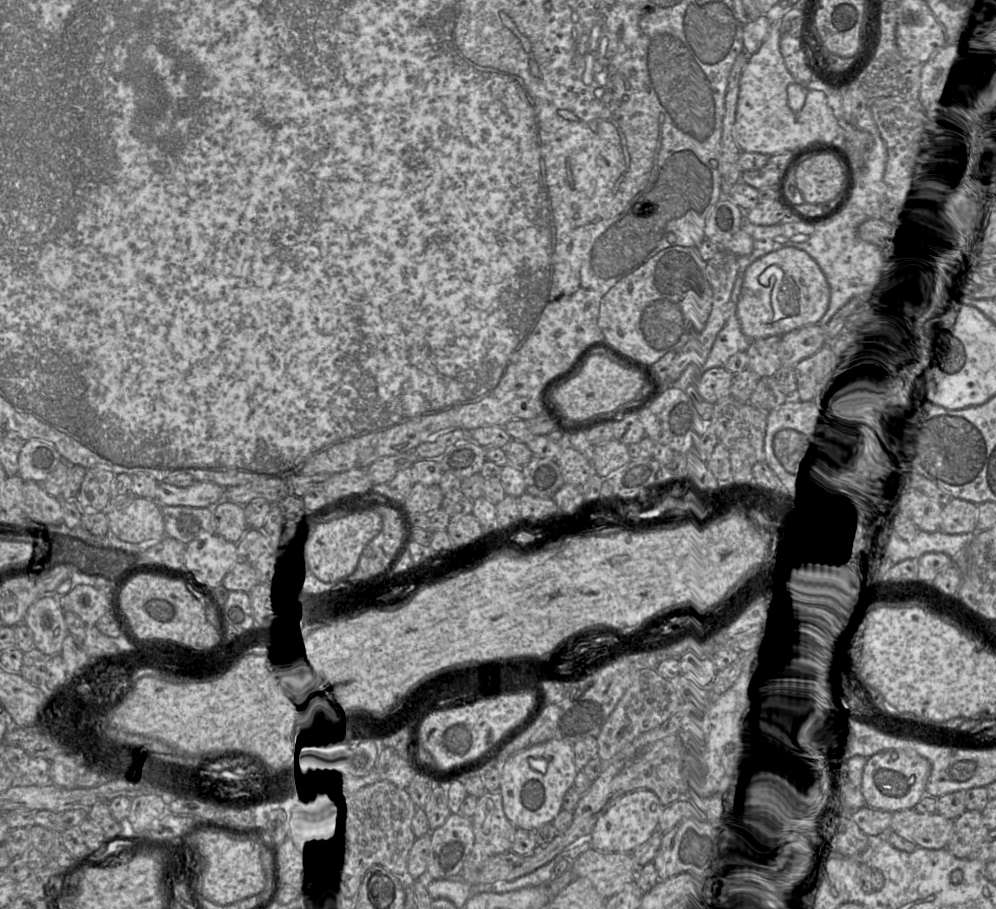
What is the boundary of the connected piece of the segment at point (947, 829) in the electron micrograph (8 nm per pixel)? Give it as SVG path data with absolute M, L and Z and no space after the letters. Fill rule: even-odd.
M904 809L892 814L890 830L920 848L937 850L947 847L952 837L953 821L939 813Z

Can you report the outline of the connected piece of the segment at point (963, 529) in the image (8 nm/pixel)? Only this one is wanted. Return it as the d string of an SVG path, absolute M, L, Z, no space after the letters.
M952 499L942 508L939 531L949 535L975 534L977 519L977 505L960 499Z

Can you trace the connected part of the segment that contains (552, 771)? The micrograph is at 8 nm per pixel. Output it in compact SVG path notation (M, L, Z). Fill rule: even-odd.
M548 740L513 754L505 762L500 778L506 818L516 828L525 830L551 823L562 810L564 795L573 786L577 773L573 745L565 741Z

